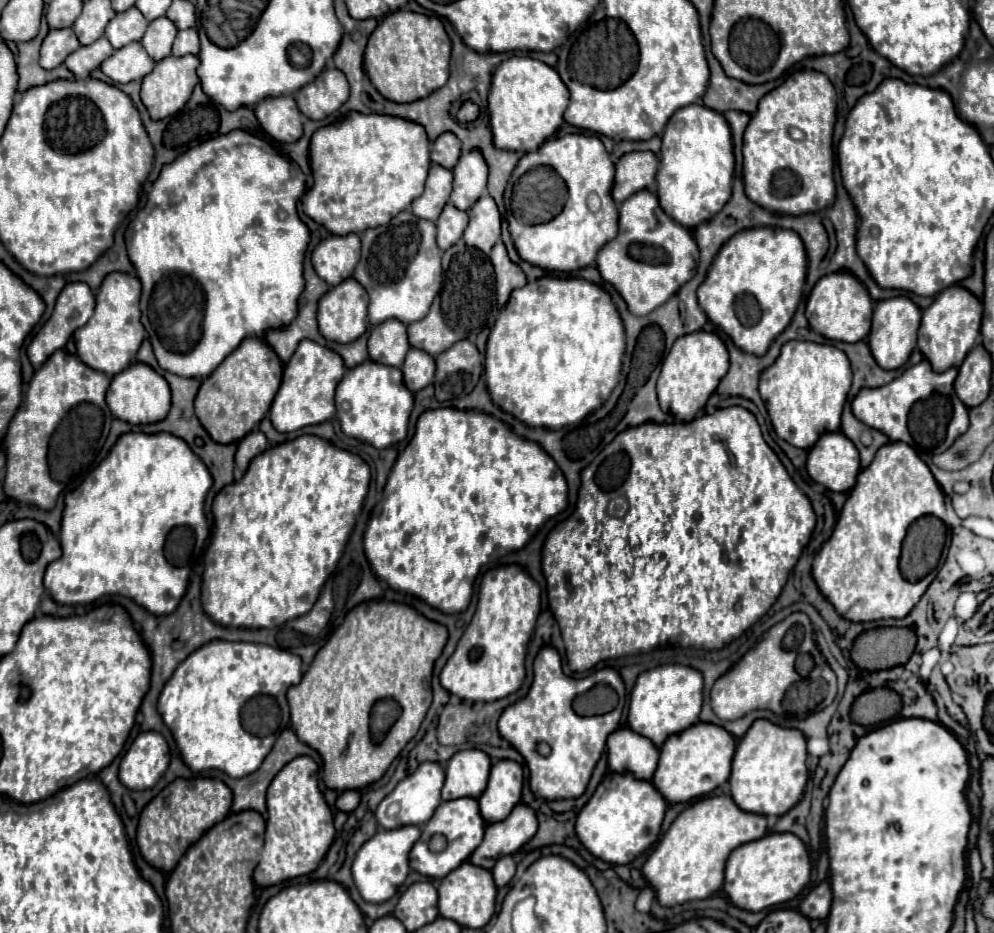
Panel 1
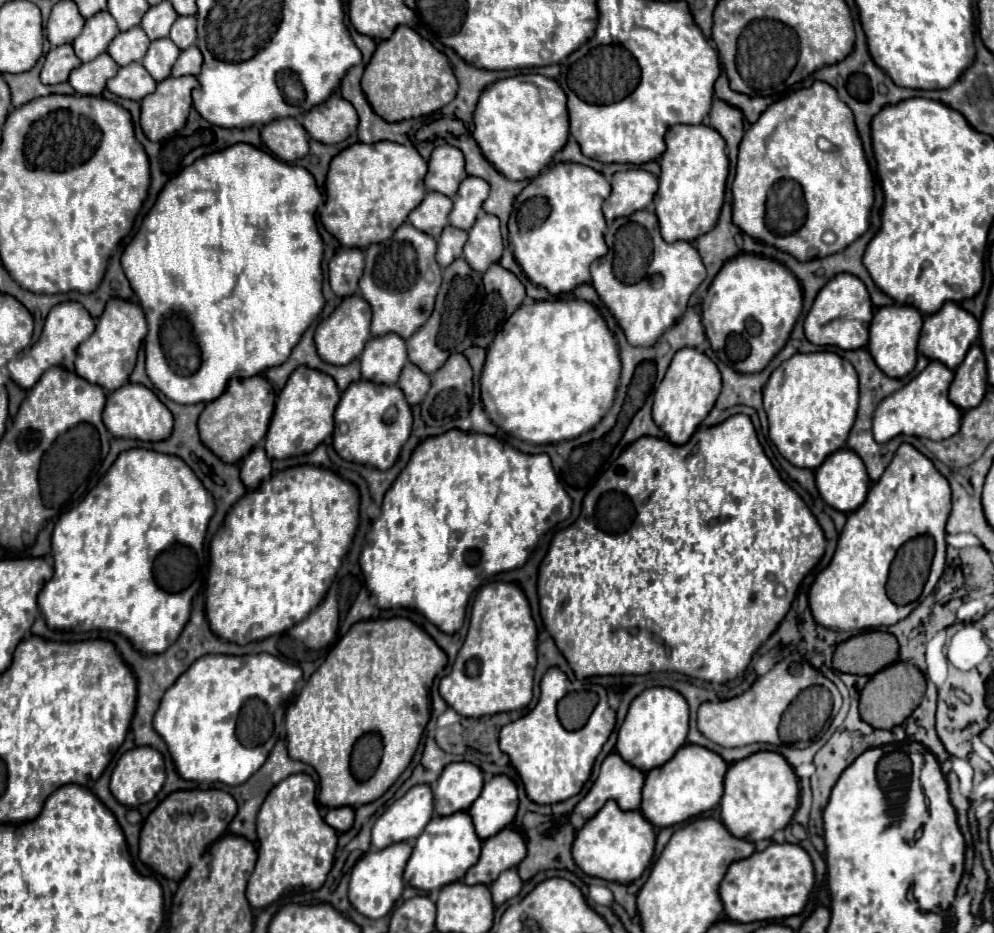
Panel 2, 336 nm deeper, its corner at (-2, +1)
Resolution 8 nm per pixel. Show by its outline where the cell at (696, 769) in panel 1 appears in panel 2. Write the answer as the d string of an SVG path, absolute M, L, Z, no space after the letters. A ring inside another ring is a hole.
M685 744L675 752L669 762L647 772L643 786L643 802L639 810L657 828L667 828L695 818L719 804L723 796L725 772L727 762L719 754L695 744Z

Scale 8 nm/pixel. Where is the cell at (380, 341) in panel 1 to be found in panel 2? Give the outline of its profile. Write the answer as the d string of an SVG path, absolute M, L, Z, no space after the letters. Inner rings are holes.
M397 334L371 338L365 344L359 362L363 380L373 380L375 384L397 384L397 378L407 362L405 342Z

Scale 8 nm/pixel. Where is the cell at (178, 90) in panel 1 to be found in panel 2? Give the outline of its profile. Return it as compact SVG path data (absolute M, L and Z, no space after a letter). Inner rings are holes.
M195 76L165 78L157 84L157 90L141 100L141 130L157 142L185 126L191 110L191 92L197 88Z

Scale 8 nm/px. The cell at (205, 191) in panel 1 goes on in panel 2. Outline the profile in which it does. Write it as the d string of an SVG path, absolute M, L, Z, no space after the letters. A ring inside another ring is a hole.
M235 144L221 152L213 152L195 160L191 166L183 168L179 176L169 180L165 188L159 192L155 206L151 208L147 220L143 222L137 236L125 248L121 256L123 272L139 298L139 304L147 316L149 332L145 338L145 354L147 354L147 376L149 380L173 402L177 404L197 404L197 402L211 402L221 396L233 378L249 378L255 374L265 372L265 368L273 368L283 364L289 358L289 352L301 340L303 332L311 326L311 322L323 310L323 240L317 232L315 224L315 210L321 202L319 188L315 178L301 166L287 164L277 160L275 156L251 146L251 144Z

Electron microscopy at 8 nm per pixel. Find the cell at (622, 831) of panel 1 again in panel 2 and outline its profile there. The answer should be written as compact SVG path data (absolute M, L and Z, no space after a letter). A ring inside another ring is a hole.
M609 800L585 826L577 832L573 842L573 860L587 874L603 878L607 882L631 884L637 880L651 862L655 850L653 826L641 812L623 812L613 800Z

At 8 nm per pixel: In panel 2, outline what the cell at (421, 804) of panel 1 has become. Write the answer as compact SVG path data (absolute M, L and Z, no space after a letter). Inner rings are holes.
M413 786L403 798L393 802L375 822L371 844L375 850L397 842L413 842L433 818L433 792L429 786Z

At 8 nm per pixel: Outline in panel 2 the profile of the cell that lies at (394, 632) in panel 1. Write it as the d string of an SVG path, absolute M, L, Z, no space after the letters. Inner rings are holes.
M407 618L361 620L333 646L285 714L289 756L315 768L323 806L355 808L369 804L381 798L403 774L429 722L429 688L445 664L445 652ZM365 732L381 732L385 748L377 772L359 784L349 772L349 752L357 736Z

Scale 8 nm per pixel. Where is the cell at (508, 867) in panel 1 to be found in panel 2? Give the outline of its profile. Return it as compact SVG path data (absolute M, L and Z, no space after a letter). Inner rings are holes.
M511 868L509 872L501 872L501 876L489 886L489 890L493 894L493 902L499 906L499 904L503 904L503 902L519 896L521 886L523 886L523 882L517 876L517 870Z

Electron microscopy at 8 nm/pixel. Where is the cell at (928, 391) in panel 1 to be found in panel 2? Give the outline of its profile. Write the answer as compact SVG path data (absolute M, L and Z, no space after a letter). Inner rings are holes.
M931 362L917 378L905 384L901 390L887 396L873 414L873 436L879 444L889 442L899 434L923 436L931 440L947 440L961 426L961 410L947 398L953 372L941 362Z

